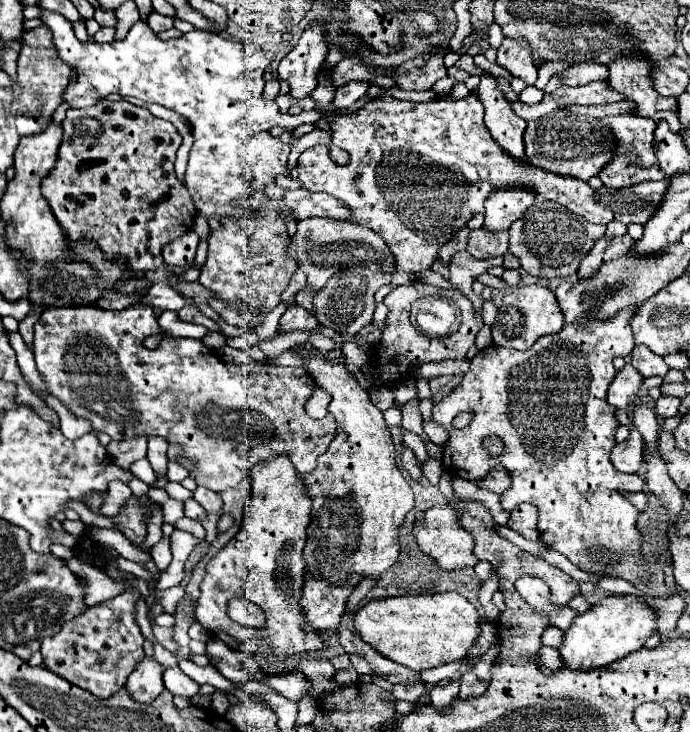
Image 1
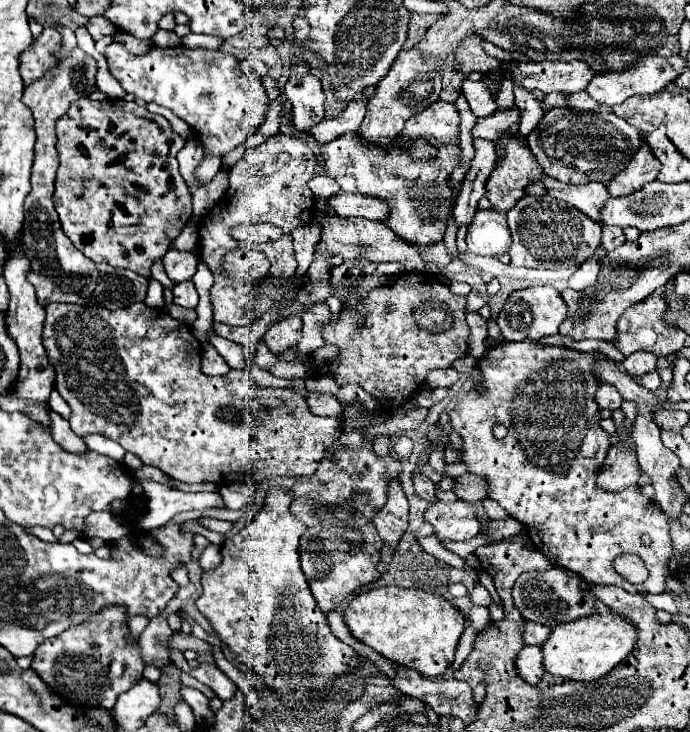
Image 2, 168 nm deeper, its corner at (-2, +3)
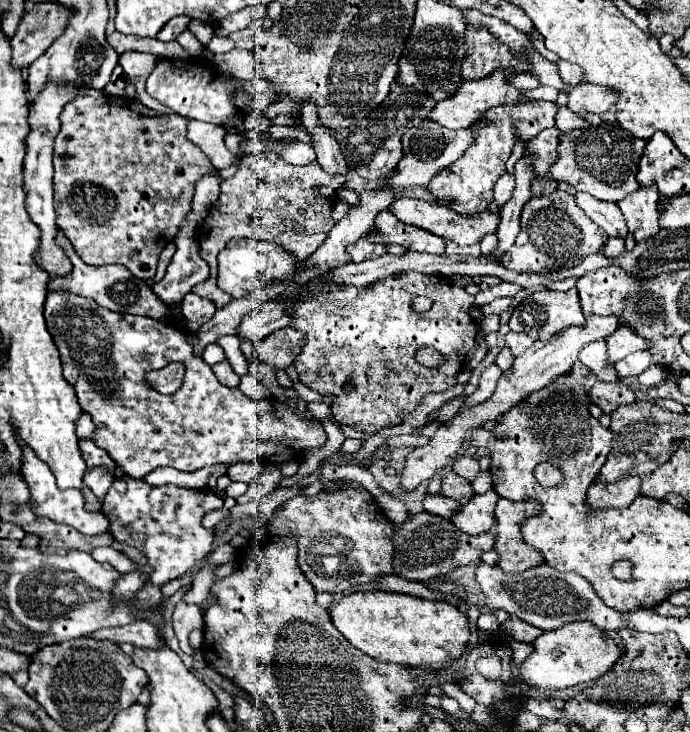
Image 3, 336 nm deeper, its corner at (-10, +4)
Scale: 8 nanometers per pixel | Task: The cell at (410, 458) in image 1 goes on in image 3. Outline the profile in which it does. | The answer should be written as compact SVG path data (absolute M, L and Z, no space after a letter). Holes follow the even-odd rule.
M436 493L436 495L426 495L424 499L424 509L428 513L434 513L434 515L442 515L442 517L450 517L456 509L458 509L458 503L442 493Z

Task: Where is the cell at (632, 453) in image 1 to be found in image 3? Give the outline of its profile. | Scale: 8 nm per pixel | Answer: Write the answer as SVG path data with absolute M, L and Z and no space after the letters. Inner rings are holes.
M638 475L618 479L614 483L602 483L596 481L588 489L588 505L592 509L604 509L604 507L626 507L640 495L642 479Z

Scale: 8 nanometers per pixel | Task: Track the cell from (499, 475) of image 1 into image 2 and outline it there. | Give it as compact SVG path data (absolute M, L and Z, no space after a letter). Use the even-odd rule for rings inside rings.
M466 472L454 478L454 494L466 502L480 502L488 496L488 486L484 478Z

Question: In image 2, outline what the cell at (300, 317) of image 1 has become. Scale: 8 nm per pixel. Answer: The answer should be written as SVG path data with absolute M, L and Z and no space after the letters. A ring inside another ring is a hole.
M290 316L286 320L280 320L268 328L262 342L268 346L268 350L276 356L284 354L288 348L296 346L302 338L302 320L300 316Z

